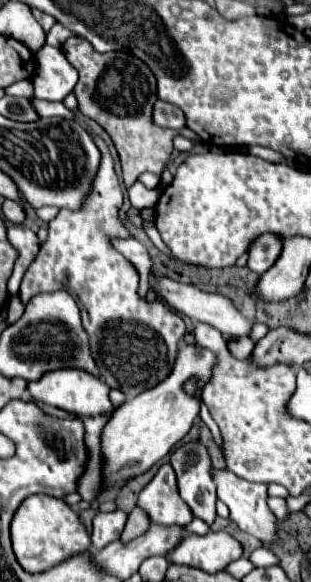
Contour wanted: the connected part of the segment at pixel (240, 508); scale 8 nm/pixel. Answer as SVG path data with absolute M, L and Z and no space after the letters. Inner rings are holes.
M214 469L212 473L214 473L216 487L218 487L218 499L222 499L228 505L230 519L240 527L240 531L244 531L248 535L254 535L262 545L274 545L278 541L278 525L276 525L278 519L266 505L268 485L264 485L264 483L250 483L250 481L234 475L228 469L222 469L222 471Z

